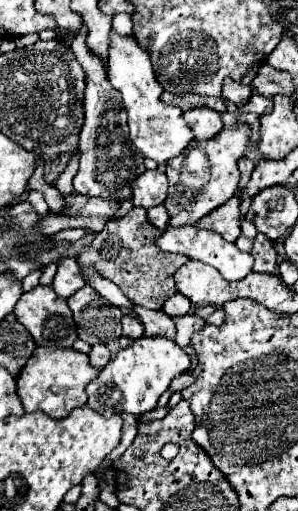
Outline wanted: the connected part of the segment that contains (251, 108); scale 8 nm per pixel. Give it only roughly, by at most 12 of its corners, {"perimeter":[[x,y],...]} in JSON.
{"perimeter":[[253,92],[243,112],[259,116],[271,112],[271,100]]}

